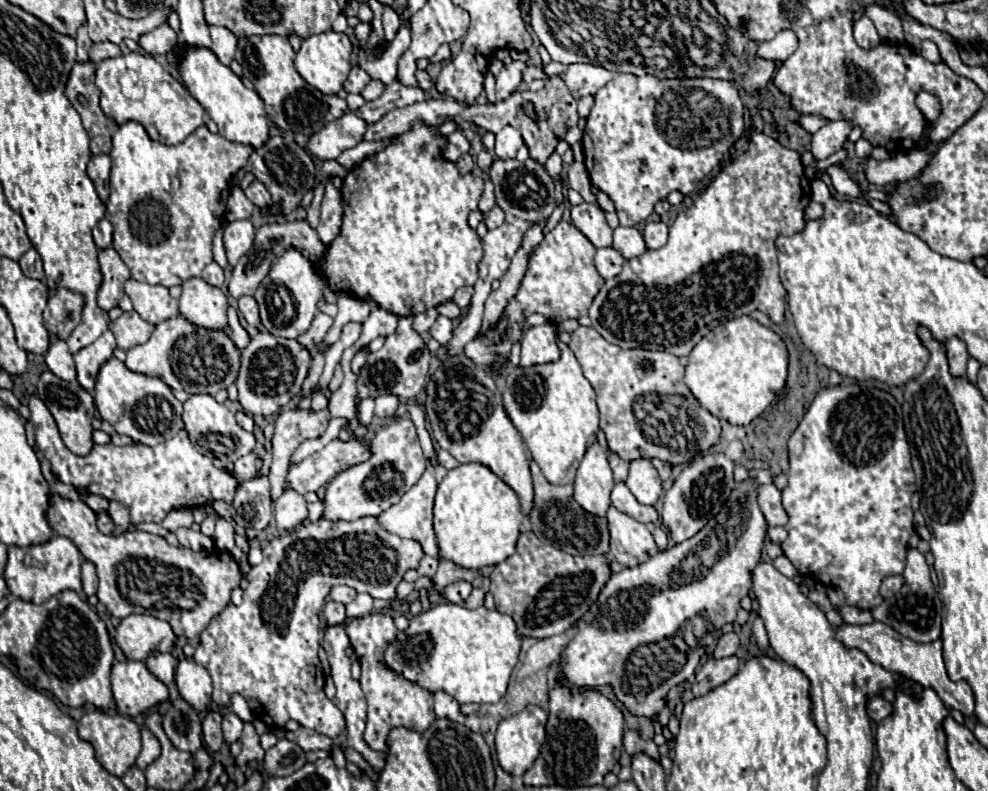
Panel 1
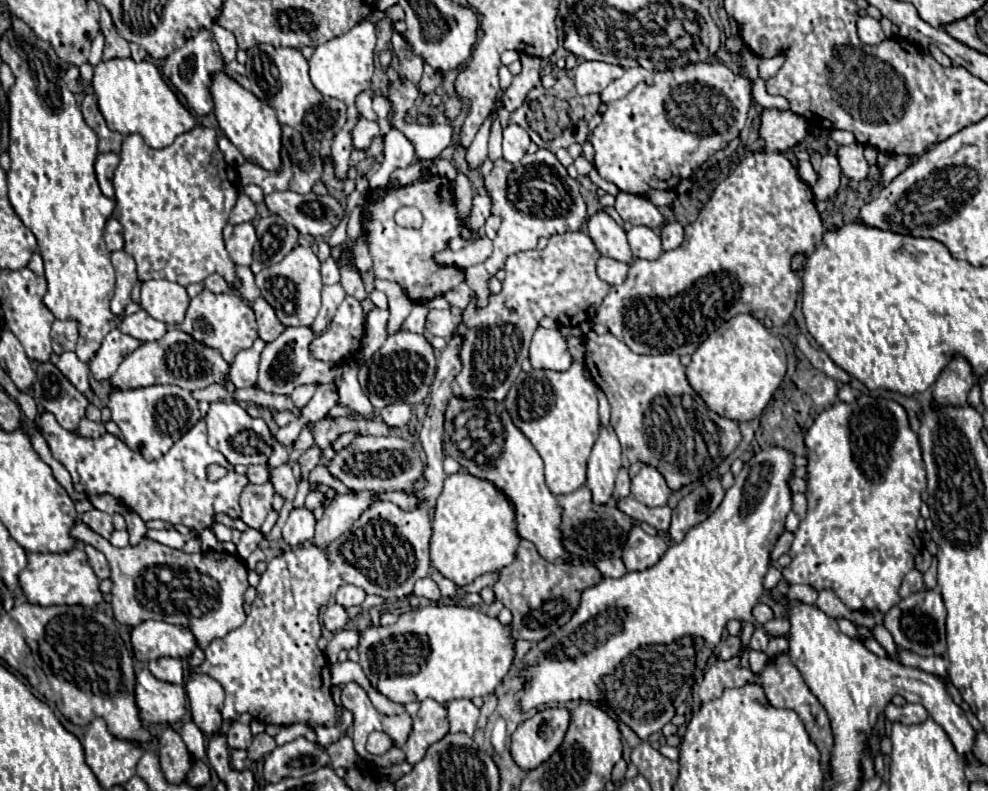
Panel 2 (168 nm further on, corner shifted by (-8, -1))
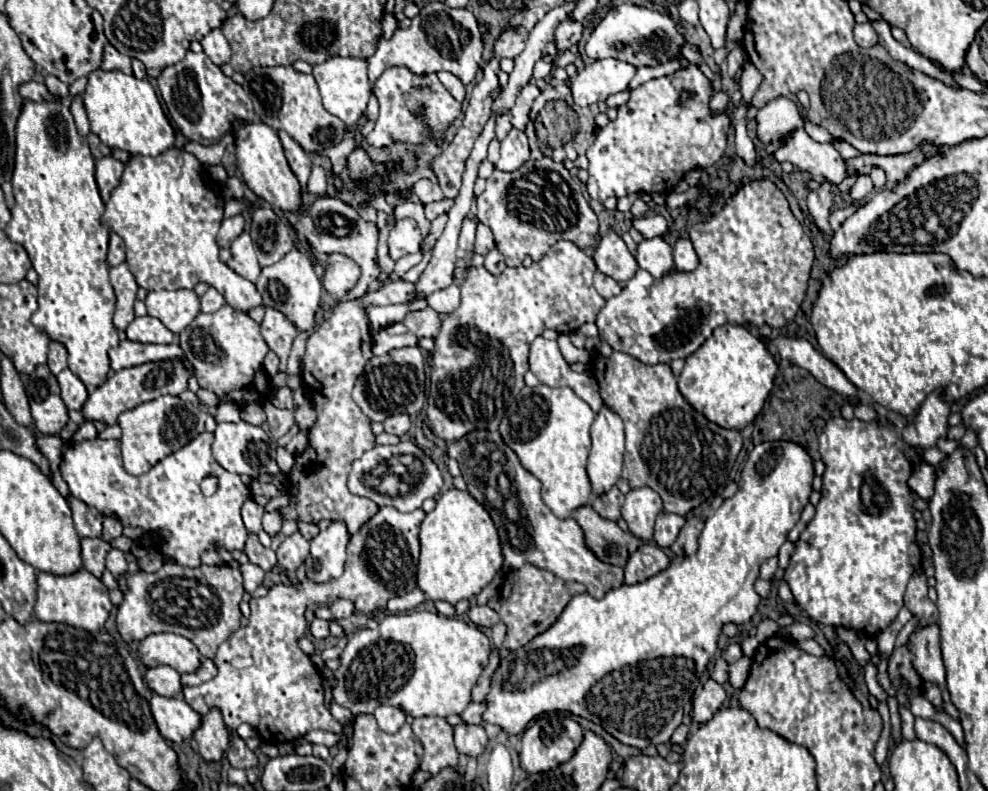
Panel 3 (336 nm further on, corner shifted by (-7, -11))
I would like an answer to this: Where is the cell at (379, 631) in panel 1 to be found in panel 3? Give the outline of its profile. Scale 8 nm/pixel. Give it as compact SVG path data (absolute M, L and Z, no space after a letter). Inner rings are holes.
M421 716L415 718L415 736L423 744L421 770L437 774L445 766L457 766L459 752L453 746L453 728L445 718Z

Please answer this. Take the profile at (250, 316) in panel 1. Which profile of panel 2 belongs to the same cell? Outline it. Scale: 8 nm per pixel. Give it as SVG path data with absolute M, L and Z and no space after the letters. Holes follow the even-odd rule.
M258 298L252 306L252 310L256 312L256 320L258 320L258 334L264 342L272 342L276 340L284 330L286 326L278 320L276 312L272 310L272 306L264 300L264 298Z

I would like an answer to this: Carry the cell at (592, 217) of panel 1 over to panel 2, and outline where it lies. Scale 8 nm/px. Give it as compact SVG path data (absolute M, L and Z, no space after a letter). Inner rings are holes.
M604 210L596 212L588 220L588 234L602 256L608 256L608 258L614 258L614 260L626 262L626 264L630 264L634 260L624 228L620 228L614 222L614 218L610 218Z

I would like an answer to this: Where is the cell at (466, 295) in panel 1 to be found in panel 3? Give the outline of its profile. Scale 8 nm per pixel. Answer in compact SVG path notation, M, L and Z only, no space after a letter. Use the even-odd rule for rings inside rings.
M451 284L449 288L427 296L427 304L439 314L451 314L455 308L459 308L459 300L461 300L461 296L459 296L457 284Z

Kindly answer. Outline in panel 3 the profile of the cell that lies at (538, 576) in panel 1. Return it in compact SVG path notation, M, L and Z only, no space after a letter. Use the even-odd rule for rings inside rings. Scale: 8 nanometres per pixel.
M525 564L519 570L513 570L505 576L505 584L501 588L501 610L499 616L507 626L507 638L503 646L507 650L517 650L525 644L529 644L535 636L547 632L551 624L561 616L563 608L569 604L569 600L575 594L585 592L587 588L579 582L567 582L557 578L555 574L541 570L533 564Z

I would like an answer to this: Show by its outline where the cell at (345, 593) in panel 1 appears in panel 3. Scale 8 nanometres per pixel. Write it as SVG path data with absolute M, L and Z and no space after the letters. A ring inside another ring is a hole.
M335 600L331 604L331 612L333 612L333 618L335 620L341 620L341 618L349 618L355 610L355 604L351 600Z

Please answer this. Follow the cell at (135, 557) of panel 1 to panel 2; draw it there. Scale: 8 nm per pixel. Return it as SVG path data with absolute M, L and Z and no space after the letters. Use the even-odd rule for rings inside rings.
M78 520L78 522L74 524L74 528L72 528L72 536L74 536L78 542L82 542L82 544L92 544L96 550L100 550L100 552L106 556L106 560L108 560L108 564L110 564L110 570L112 570L110 580L114 582L114 586L112 586L112 610L114 610L114 618L116 618L120 624L124 624L124 626L138 626L138 624L142 624L144 620L162 620L162 622L170 622L170 624L178 624L178 626L186 626L186 628L192 630L192 634L194 634L196 640L198 640L198 646L200 646L202 650L204 650L212 640L216 640L216 638L224 638L230 630L234 630L236 626L242 626L242 624L244 624L246 614L244 614L242 602L244 602L244 592L248 590L248 580L246 580L248 570L246 570L242 558L226 556L226 558L222 558L222 562L212 562L212 560L208 560L204 554L184 554L182 550L174 550L174 548L168 548L168 546L162 546L162 544L158 544L158 542L154 542L154 540L148 540L148 538L142 538L138 546L114 548L108 540L100 538L96 532L92 532L88 526L84 526L82 520Z

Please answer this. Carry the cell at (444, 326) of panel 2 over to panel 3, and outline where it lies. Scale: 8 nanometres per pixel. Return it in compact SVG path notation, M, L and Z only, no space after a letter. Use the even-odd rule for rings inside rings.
M421 310L421 312L411 312L405 316L403 324L417 336L417 338L435 338L439 334L439 324L441 316L433 310Z

